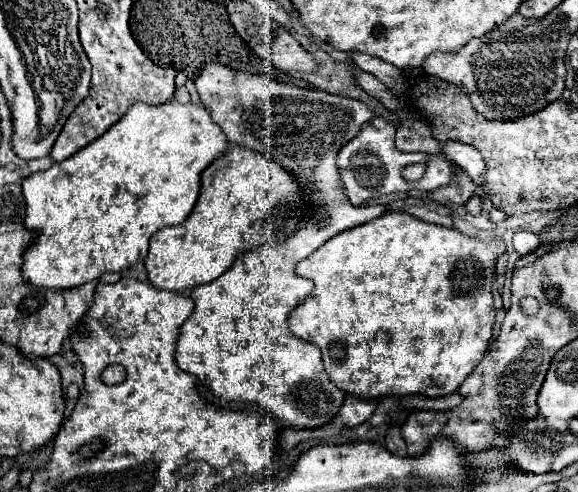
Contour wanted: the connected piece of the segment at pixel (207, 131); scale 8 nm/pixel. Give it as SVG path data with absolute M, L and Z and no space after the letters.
M176 100L160 104L160 106L150 106L144 102L132 104L128 108L128 112L122 116L122 120L116 122L108 132L104 132L104 136L96 138L92 144L88 144L80 152L76 152L74 156L66 158L64 162L56 162L46 172L32 174L22 182L22 190L24 190L24 198L26 198L26 228L42 232L42 236L36 240L36 244L32 244L24 254L24 264L22 264L24 280L30 284L36 284L36 286L46 286L46 288L74 288L74 286L100 278L104 272L120 272L136 262L142 262L144 256L148 254L148 240L154 232L158 232L164 226L176 226L188 218L188 214L192 212L192 208L198 200L202 172L214 160L224 156L226 148L228 148L228 138L224 136L222 128L218 124L214 124L214 120L204 104L192 104L192 102L180 104Z

